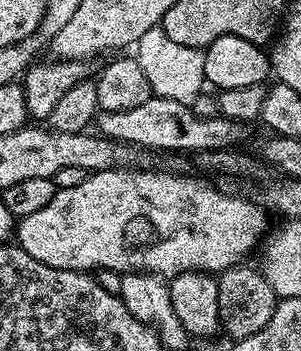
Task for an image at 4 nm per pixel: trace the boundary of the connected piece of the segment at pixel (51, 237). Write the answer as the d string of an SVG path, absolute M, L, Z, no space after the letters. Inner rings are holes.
M117 167L115 169L97 169L89 172L78 187L66 187L57 189L54 199L42 207L42 211L34 211L34 215L21 217L18 221L18 244L25 249L34 259L46 263L46 267L58 267L59 269L73 269L79 273L88 273L98 269L113 269L119 273L154 273L157 277L171 279L179 273L211 273L221 274L225 269L233 268L245 260L247 253L257 248L269 228L269 214L263 205L252 201L248 197L239 197L236 193L227 193L224 189L215 189L204 181L199 181L199 176L183 177L180 173L155 173L152 169L140 169L141 167Z

